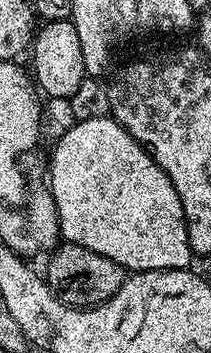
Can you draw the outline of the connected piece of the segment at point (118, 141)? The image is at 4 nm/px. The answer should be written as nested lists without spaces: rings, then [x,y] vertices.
[[[112,116],[77,121],[69,129],[63,130],[59,136],[61,137],[57,139],[56,146],[52,149],[52,162],[48,165],[48,182],[46,182],[46,185],[56,204],[60,219],[60,235],[65,242],[86,247],[90,251],[118,263],[125,271],[145,273],[146,271],[162,271],[163,269],[186,269],[193,264],[191,261],[194,260],[194,254],[186,231],[182,199],[178,199],[178,191],[174,187],[174,183],[166,175],[166,171],[162,171],[162,167],[158,167],[155,159]]]

